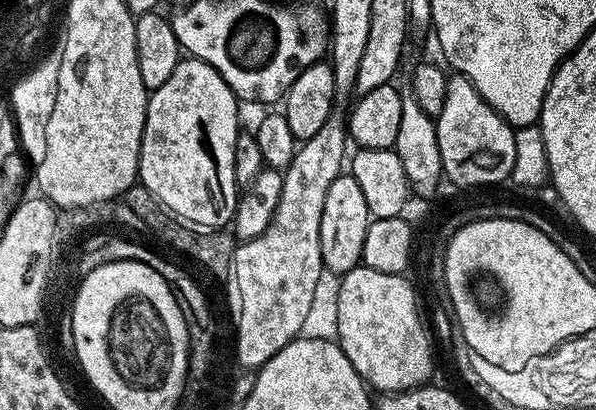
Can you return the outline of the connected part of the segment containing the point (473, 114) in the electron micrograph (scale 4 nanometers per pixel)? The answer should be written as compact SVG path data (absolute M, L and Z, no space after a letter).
M457 72L448 77L444 109L436 120L436 140L440 144L442 173L458 186L494 186L506 182L516 161L515 127L488 105L476 92L472 80Z

